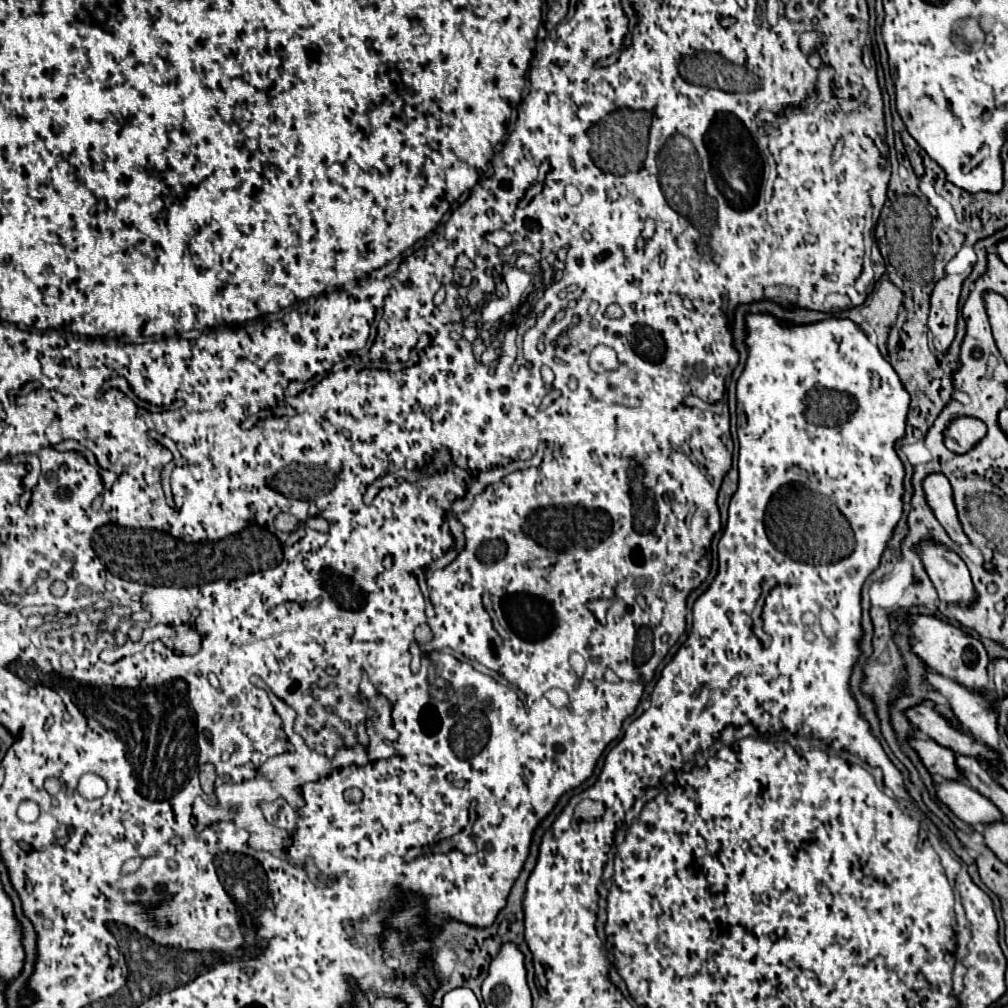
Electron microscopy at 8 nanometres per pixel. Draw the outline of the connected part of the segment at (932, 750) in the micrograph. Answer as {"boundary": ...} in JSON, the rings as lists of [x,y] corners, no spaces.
{"boundary":[[[909,737],[909,745],[917,751],[921,763],[933,777],[961,779],[961,773],[955,765],[955,753],[951,749],[945,749],[939,743],[921,737]]]}

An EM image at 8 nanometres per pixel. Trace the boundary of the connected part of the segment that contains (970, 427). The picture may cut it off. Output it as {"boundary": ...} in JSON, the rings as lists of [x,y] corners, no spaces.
{"boundary":[[[953,417],[943,431],[943,443],[955,453],[965,453],[985,431],[985,423],[975,417]]]}

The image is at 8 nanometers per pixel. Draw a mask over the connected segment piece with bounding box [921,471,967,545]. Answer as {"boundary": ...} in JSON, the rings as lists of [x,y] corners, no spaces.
{"boundary":[[[935,471],[935,473],[925,475],[921,485],[923,485],[925,501],[931,507],[933,515],[937,517],[937,521],[945,527],[945,531],[949,533],[949,537],[953,541],[963,545],[967,541],[967,537],[959,529],[959,521],[955,517],[955,505],[951,501],[951,485],[949,485],[947,477],[943,473]]]}

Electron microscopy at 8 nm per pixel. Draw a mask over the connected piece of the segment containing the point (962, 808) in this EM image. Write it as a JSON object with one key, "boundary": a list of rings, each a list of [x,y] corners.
{"boundary":[[[941,781],[937,787],[937,799],[947,805],[961,821],[969,825],[985,825],[991,821],[1005,819],[991,801],[987,801],[979,791],[971,789],[965,781]]]}

